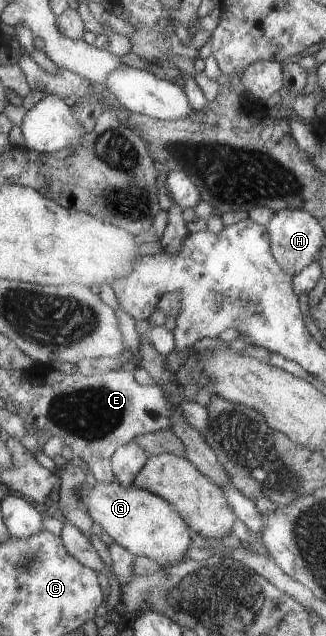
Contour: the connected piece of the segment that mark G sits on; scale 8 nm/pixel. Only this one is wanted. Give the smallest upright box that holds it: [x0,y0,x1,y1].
[80,482,192,567]

